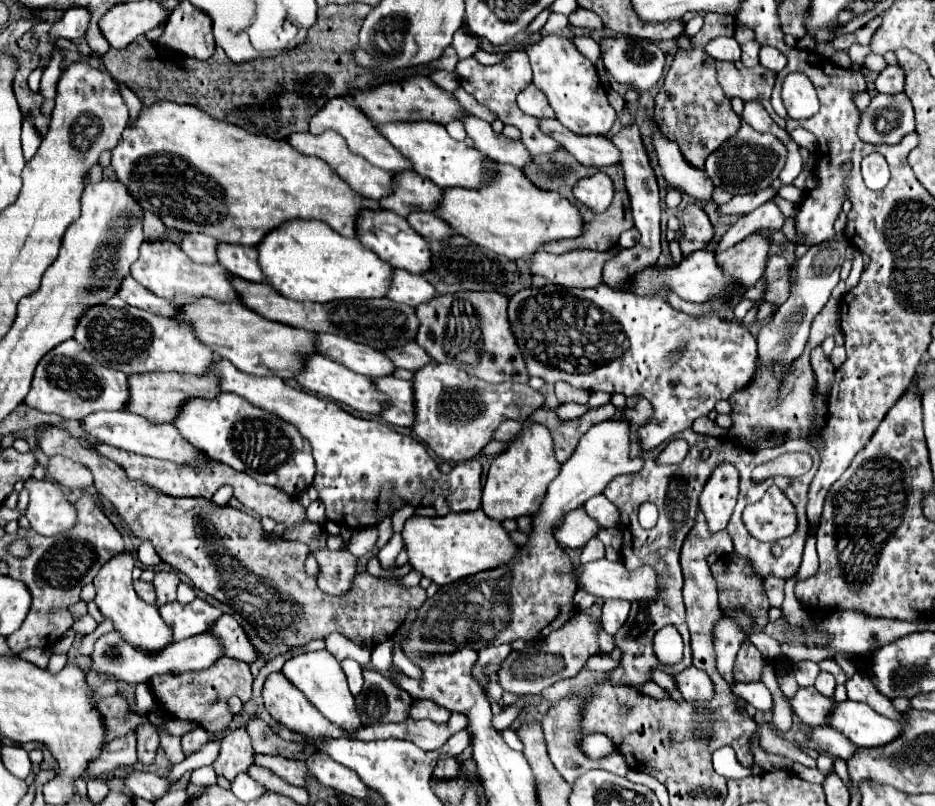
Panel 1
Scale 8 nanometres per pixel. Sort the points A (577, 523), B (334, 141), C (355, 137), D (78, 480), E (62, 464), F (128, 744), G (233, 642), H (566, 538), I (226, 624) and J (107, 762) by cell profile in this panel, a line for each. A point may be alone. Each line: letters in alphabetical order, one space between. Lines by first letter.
A H
B
C
D E
F J
G I

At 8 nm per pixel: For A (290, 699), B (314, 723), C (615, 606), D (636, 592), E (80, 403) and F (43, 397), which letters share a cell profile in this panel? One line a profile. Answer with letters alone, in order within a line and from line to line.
A B
C
D
E F

